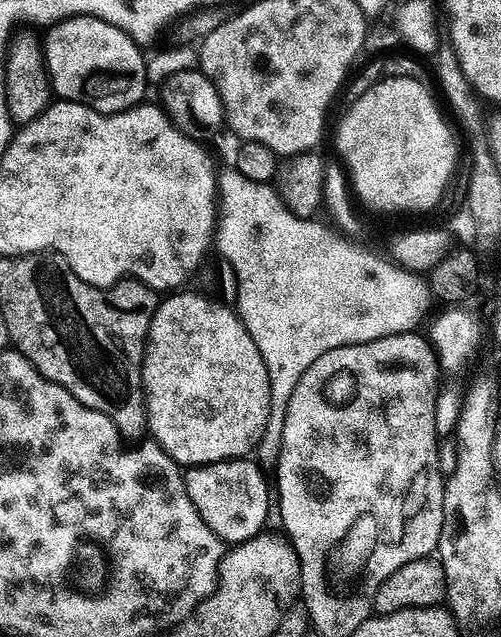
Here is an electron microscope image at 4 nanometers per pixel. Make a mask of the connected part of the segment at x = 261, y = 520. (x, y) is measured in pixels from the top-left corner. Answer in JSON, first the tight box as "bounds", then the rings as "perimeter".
{"bounds":[183,458,273,545],"perimeter":[[[250,458],[226,459],[220,463],[206,463],[203,467],[189,467],[183,471],[183,484],[185,493],[189,493],[189,501],[193,501],[193,509],[201,513],[201,521],[217,533],[217,537],[223,540],[224,544],[234,545],[243,543],[246,539],[252,539],[254,535],[260,534],[267,523],[267,510],[272,510],[273,495],[269,490],[269,479],[262,475],[260,464]]]}

